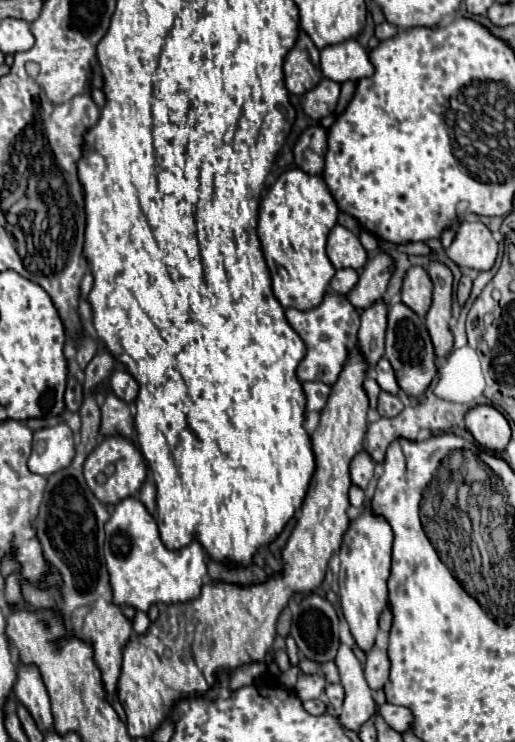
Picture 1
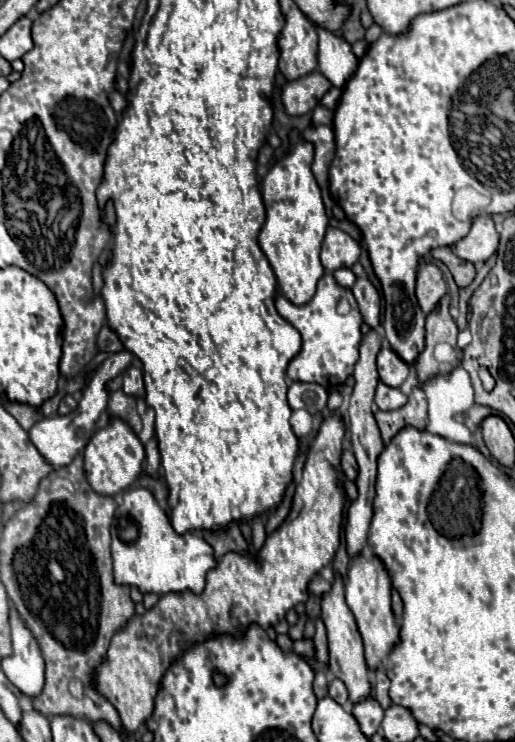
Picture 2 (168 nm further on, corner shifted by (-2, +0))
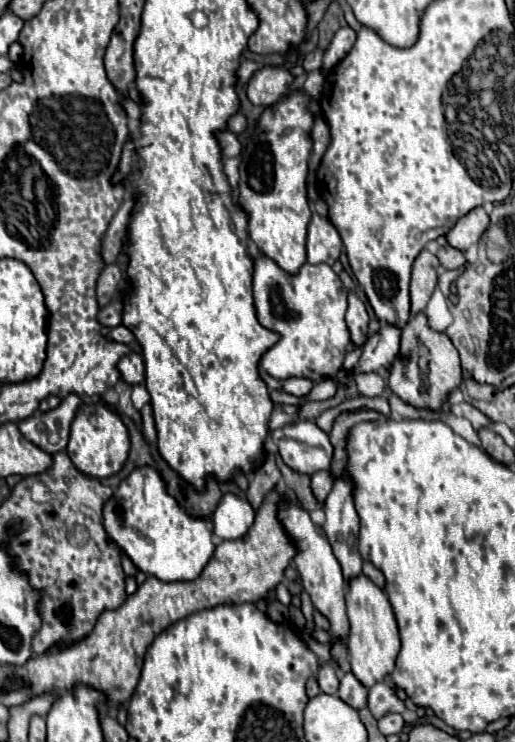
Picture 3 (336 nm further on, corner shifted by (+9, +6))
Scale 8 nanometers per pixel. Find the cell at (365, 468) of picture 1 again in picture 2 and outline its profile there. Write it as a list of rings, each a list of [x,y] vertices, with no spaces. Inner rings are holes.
[[[344,450],[342,452],[342,456],[340,456],[340,468],[342,468],[342,472],[346,474],[348,480],[354,480],[356,478],[356,474],[358,474],[356,458],[354,458],[354,454],[350,450]]]

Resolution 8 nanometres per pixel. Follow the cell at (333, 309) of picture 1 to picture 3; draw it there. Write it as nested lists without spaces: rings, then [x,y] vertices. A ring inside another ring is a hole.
[[[257,256],[253,272],[253,298],[259,322],[281,334],[279,342],[261,358],[261,366],[273,378],[299,376],[311,382],[321,382],[337,376],[351,334],[345,322],[347,290],[331,266],[303,264],[299,274],[291,276],[273,260]]]

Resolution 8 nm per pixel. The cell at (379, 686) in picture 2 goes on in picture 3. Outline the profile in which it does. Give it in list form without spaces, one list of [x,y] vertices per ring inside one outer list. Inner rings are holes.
[[[381,680],[369,688],[367,706],[375,718],[381,718],[387,712],[399,712],[401,714],[405,710],[405,704],[395,696],[395,692],[389,688],[389,684],[385,680]]]

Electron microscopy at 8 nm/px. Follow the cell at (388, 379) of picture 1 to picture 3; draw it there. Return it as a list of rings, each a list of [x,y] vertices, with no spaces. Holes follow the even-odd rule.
[[[383,324],[381,330],[365,342],[363,356],[355,364],[353,374],[387,370],[393,364],[395,356],[399,354],[399,336],[401,336],[399,328]]]

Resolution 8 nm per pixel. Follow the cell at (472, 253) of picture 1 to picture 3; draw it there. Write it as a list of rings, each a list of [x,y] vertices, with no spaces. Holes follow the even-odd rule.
[[[475,208],[475,210],[471,210],[469,214],[465,214],[465,216],[449,230],[449,234],[447,234],[445,238],[447,238],[447,242],[449,242],[453,248],[465,252],[469,246],[473,246],[473,244],[477,244],[477,242],[481,240],[481,236],[483,236],[483,232],[487,230],[487,226],[489,226],[489,216],[487,216],[487,212],[485,212],[483,208]]]

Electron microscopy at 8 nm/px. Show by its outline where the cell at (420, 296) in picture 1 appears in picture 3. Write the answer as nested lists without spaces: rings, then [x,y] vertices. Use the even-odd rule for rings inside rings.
[[[421,250],[421,254],[413,262],[411,274],[411,314],[419,314],[427,306],[437,286],[437,268],[437,256],[429,250]]]

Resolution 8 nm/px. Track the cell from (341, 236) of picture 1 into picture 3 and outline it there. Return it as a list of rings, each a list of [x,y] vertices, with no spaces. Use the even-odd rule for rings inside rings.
[[[313,214],[307,232],[307,262],[309,264],[329,264],[333,266],[339,260],[343,242],[339,238],[337,228],[323,216]]]

